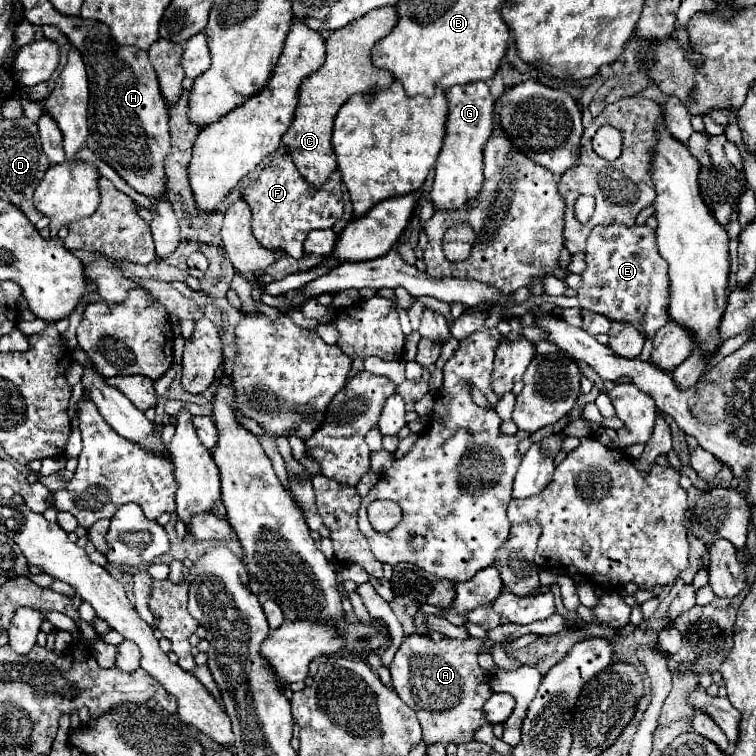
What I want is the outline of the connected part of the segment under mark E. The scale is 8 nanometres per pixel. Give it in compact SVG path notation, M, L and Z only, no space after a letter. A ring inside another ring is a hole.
M597 225L591 229L585 247L587 269L581 273L583 285L577 289L581 309L605 315L609 321L631 323L647 339L669 321L669 281L667 261L657 251L655 231L647 225Z

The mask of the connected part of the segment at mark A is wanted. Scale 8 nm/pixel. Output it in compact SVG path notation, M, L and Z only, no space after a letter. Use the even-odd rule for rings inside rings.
M413 633L405 637L401 647L395 653L393 663L389 665L393 689L395 693L415 709L421 729L423 741L431 743L467 743L473 739L473 731L485 725L483 705L491 697L489 675L479 667L477 655L481 649L481 639L443 639L439 643L431 641L429 635Z

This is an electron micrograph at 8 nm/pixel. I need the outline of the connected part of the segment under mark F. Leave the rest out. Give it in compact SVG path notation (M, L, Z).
M289 155L275 157L269 165L263 167L259 177L243 187L243 201L251 207L253 235L267 249L285 249L291 257L299 259L303 253L303 241L313 229L329 229L343 215L343 191L341 191L341 173L335 171L323 187L307 183L297 171Z

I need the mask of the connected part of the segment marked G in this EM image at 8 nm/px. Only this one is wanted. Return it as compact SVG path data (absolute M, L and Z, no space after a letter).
M483 81L455 85L455 89L447 89L445 97L449 101L449 117L445 121L443 149L435 163L431 201L437 209L459 209L469 197L477 197L483 185L483 145L493 131L495 99Z

